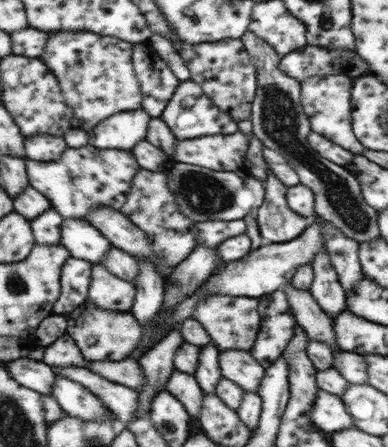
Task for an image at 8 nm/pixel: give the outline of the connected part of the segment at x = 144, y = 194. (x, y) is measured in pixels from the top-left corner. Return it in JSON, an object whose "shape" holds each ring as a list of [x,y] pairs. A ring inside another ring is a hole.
{"shape":[[[140,168],[132,178],[132,185],[130,193],[128,193],[125,204],[123,205],[121,212],[129,216],[130,221],[134,222],[134,225],[140,226],[142,230],[145,230],[152,240],[153,249],[157,253],[162,255],[162,258],[166,261],[166,266],[178,266],[188,255],[192,253],[192,250],[197,246],[195,238],[195,226],[196,221],[192,221],[187,217],[184,217],[178,209],[175,197],[173,193],[168,189],[167,177],[163,172],[153,172]]]}

